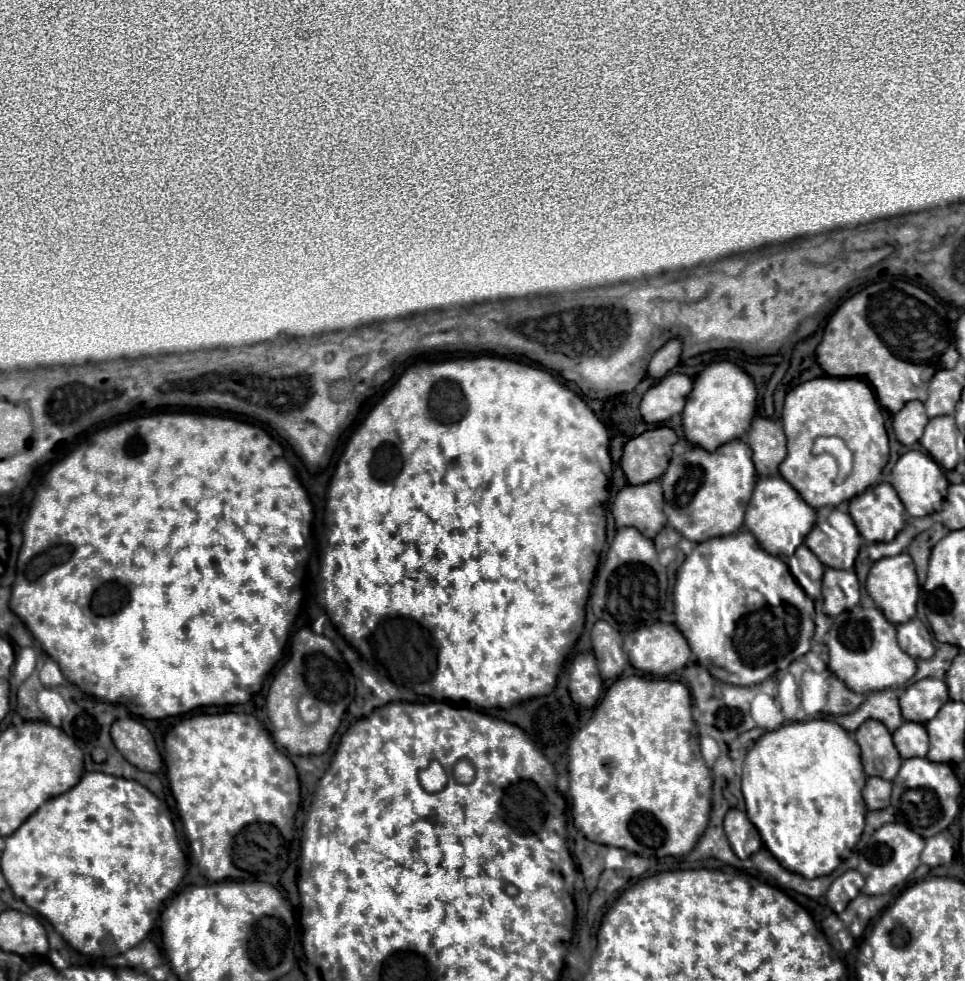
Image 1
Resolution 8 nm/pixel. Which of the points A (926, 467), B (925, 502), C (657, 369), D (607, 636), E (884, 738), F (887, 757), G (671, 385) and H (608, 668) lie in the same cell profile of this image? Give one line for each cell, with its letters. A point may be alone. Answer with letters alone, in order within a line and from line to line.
A B
C
D H
E F
G

